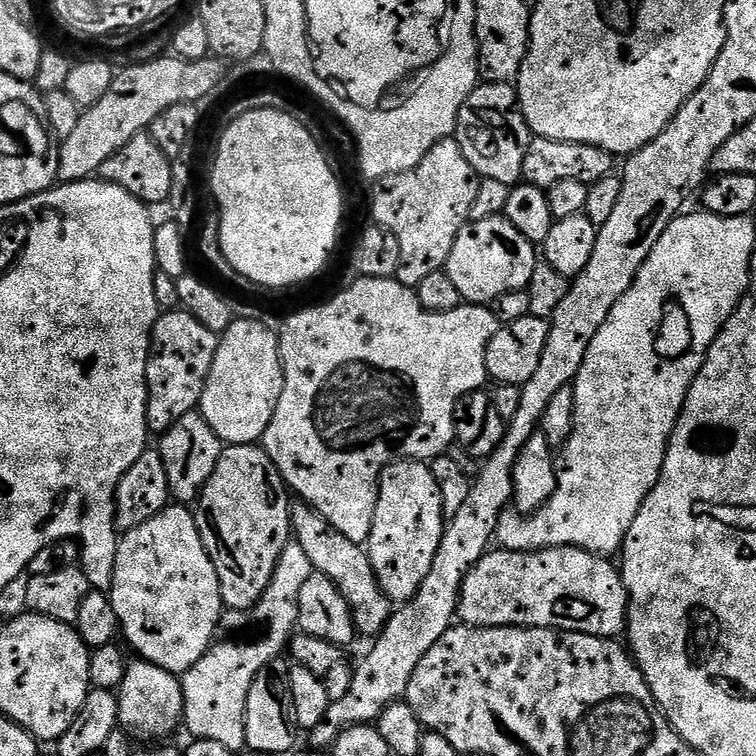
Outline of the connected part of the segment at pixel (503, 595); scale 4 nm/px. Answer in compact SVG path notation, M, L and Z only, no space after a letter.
M541 548L539 552L489 550L462 582L459 623L469 628L561 628L563 632L619 637L628 622L628 591L621 569L612 562L581 548Z

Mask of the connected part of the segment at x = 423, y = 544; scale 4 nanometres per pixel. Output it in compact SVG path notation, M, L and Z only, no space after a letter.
M396 460L384 467L366 551L393 605L403 606L418 594L422 578L434 563L434 554L438 554L445 523L442 490L438 490L438 482L425 461Z

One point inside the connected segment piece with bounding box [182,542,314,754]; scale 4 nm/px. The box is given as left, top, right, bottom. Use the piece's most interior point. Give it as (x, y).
(215, 690)

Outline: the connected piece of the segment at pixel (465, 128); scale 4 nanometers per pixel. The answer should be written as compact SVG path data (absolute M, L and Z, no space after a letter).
M477 83L458 114L454 139L458 146L462 146L462 154L466 154L477 176L495 178L497 182L506 182L509 186L521 183L522 162L526 162L530 133L520 109L520 98L511 83Z

